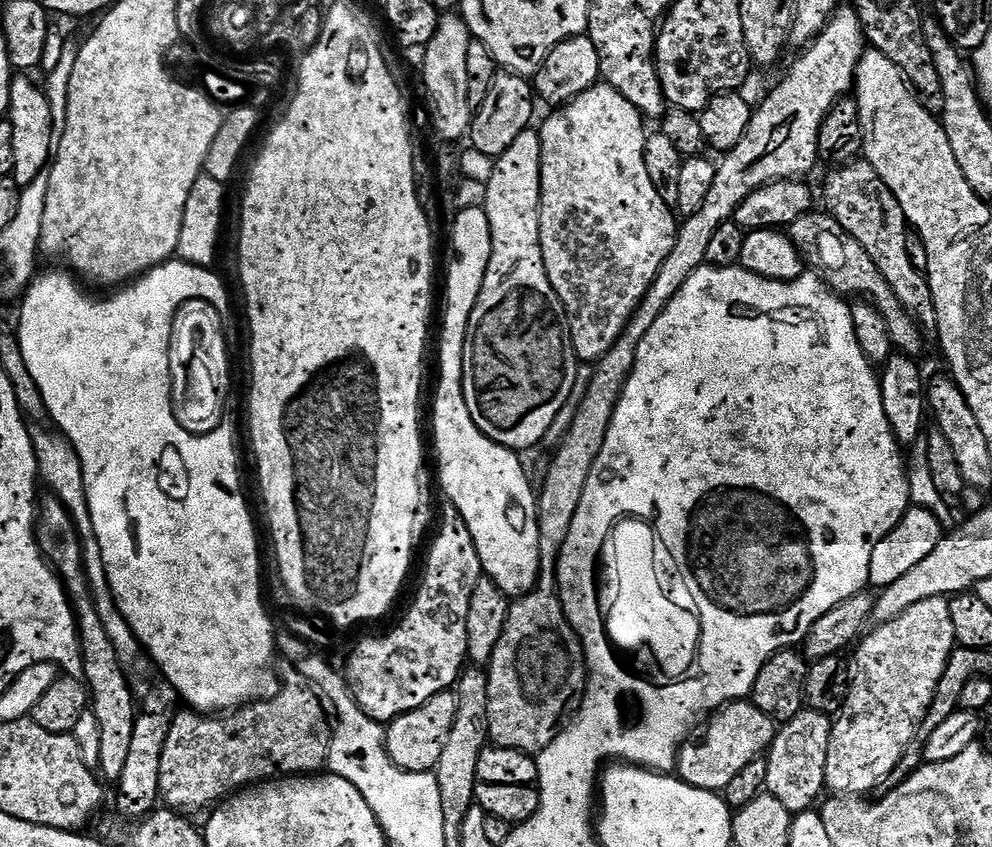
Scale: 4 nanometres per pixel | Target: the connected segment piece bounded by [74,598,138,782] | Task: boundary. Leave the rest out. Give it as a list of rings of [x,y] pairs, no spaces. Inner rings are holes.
[[[76,600],[74,604],[76,627],[80,634],[80,653],[84,659],[83,679],[88,685],[90,693],[90,711],[97,718],[100,737],[95,742],[98,754],[98,772],[105,781],[118,782],[122,778],[122,770],[126,766],[127,751],[134,735],[134,722],[138,715],[138,700],[134,695],[134,688],[128,685],[128,676],[124,673],[122,657],[116,652],[114,642],[106,634],[102,626],[98,610],[93,601]]]

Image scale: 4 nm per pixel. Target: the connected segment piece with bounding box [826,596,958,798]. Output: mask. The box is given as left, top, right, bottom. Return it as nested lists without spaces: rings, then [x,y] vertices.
[[[943,596],[926,598],[879,627],[872,637],[869,635],[859,645],[860,653],[854,659],[852,689],[832,722],[830,746],[826,754],[826,788],[840,798],[867,797],[867,792],[874,791],[892,771],[895,773],[899,769],[902,754],[914,740],[916,728],[923,722],[935,697],[947,662],[958,647],[954,622],[950,618],[950,603]]]

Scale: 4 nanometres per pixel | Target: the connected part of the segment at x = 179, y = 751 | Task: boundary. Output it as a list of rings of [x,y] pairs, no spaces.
[[[295,666],[282,669],[280,680],[284,685],[277,696],[272,696],[269,700],[257,699],[235,714],[223,718],[197,714],[192,710],[177,711],[166,738],[166,746],[162,750],[162,768],[158,774],[160,798],[169,809],[180,814],[192,814],[188,812],[200,812],[208,807],[211,809],[253,784],[285,776],[316,774],[327,765],[332,730],[325,701]]]

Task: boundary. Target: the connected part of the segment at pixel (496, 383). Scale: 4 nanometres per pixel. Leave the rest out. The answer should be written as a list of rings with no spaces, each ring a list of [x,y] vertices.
[[[529,130],[518,134],[514,142],[500,156],[495,157],[496,165],[494,174],[490,174],[490,182],[483,189],[484,201],[482,207],[488,215],[490,222],[490,234],[492,235],[492,253],[490,262],[486,266],[486,278],[482,278],[482,290],[478,294],[478,302],[470,314],[470,322],[466,330],[466,342],[462,354],[462,374],[464,375],[464,397],[466,398],[466,410],[470,410],[470,418],[474,418],[474,426],[486,434],[494,442],[498,442],[503,448],[509,448],[511,452],[524,454],[527,448],[532,448],[552,427],[560,416],[560,411],[568,404],[572,391],[576,388],[576,367],[578,361],[574,342],[568,325],[568,315],[558,298],[554,294],[554,286],[550,286],[550,278],[546,274],[546,266],[542,258],[542,246],[540,245],[540,167],[542,166],[542,142],[539,131]]]

